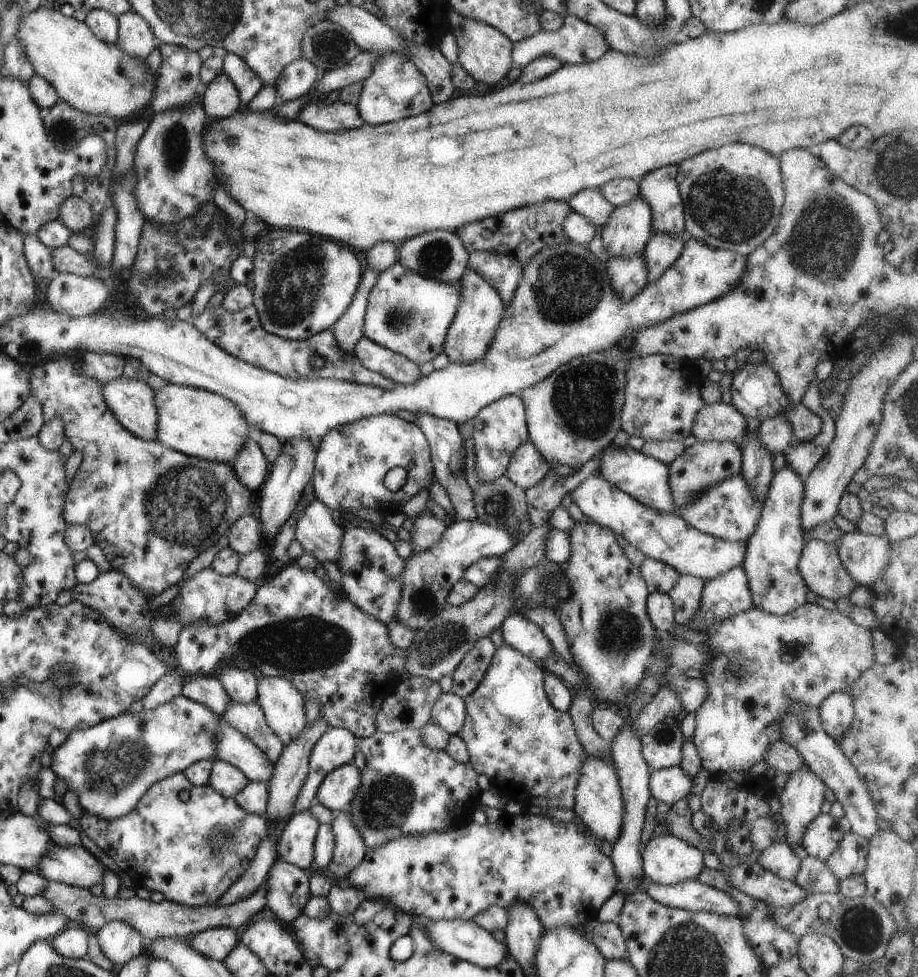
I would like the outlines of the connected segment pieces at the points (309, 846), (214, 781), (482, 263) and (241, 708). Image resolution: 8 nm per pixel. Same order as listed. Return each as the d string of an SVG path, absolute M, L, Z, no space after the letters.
M309 810L292 814L279 834L275 849L277 858L306 871L312 866L317 827L317 820Z
M220 760L212 762L207 785L214 788L215 792L218 792L223 798L234 797L239 790L243 790L247 782L245 775L235 766Z
M473 251L468 253L467 268L473 268L503 300L503 306L513 298L515 288L521 282L521 264L513 256L503 256L495 252Z
M257 700L253 702L229 702L225 708L225 714L220 716L231 728L244 734L263 754L265 758L275 764L281 756L283 744L277 738L277 734L271 732L267 726L263 711Z

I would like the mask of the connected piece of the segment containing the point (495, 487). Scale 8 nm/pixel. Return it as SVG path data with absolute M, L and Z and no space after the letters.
M472 422L457 423L456 427L463 439L464 479L467 481L473 495L476 519L481 520L483 524L495 526L495 528L499 526L499 528L517 532L517 542L519 542L532 527L528 520L524 490L521 490L519 486L515 486L513 482L507 480L505 475L496 478L493 482L481 482L479 484L477 478L475 478L475 452L473 452L473 438L471 438L471 434L473 434Z

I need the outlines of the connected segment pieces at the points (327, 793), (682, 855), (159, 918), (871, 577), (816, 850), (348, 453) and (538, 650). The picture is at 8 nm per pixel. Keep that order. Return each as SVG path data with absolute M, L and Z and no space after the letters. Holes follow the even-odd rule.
M352 762L342 764L323 777L315 792L315 801L332 812L338 812L353 800L357 786L359 769Z
M670 834L649 839L641 852L641 870L651 882L679 884L701 874L702 853L689 843Z
M45 880L45 890L41 892L41 896L53 906L53 909L63 913L67 920L77 922L88 932L96 932L107 922L121 920L121 922L125 922L125 924L137 930L144 941L150 941L157 940L157 938L186 940L208 928L227 927L240 931L252 917L257 915L257 912L266 910L265 890L267 890L267 886L263 882L257 890L253 891L253 894L249 894L247 898L235 901L233 904L188 907L165 899L154 903L149 900L139 899L136 896L127 900L118 899L117 897L105 898L102 894L93 896L89 889L70 887L59 882Z
M853 530L842 533L835 546L849 578L857 585L869 587L887 566L889 542L886 536L871 536Z
M819 813L805 828L800 845L809 856L817 860L825 860L843 838L844 832L832 813Z
M389 413L331 428L319 439L311 477L316 499L331 511L377 509L381 502L389 504L386 512L395 511L421 489L428 490L433 481L429 446L423 432L414 422L406 422ZM395 466L405 470L406 479L398 490L390 491L383 485L383 478Z
M509 613L501 623L500 630L502 640L507 646L532 661L545 660L554 653L541 629L519 613Z

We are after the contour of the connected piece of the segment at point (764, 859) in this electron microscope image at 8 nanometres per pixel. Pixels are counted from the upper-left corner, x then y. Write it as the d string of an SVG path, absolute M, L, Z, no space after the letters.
M776 840L759 852L757 863L777 878L792 881L799 870L800 860L787 843Z

